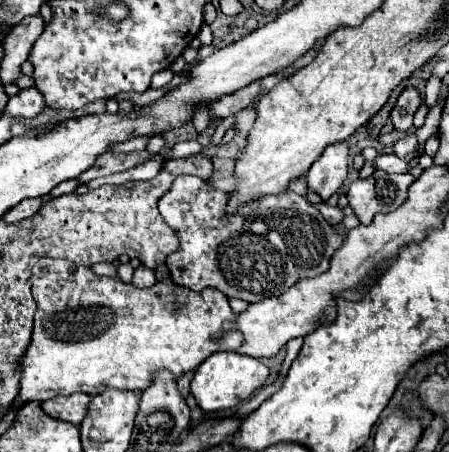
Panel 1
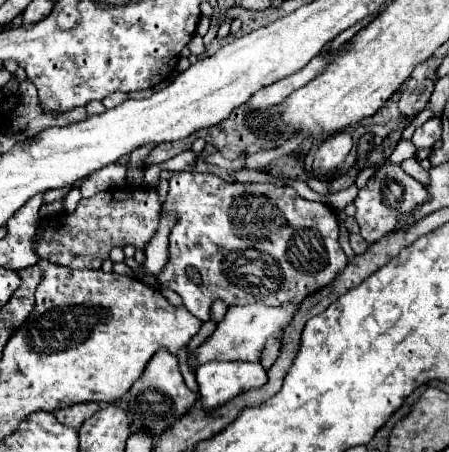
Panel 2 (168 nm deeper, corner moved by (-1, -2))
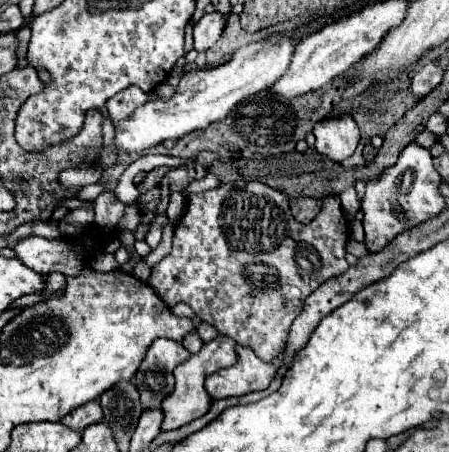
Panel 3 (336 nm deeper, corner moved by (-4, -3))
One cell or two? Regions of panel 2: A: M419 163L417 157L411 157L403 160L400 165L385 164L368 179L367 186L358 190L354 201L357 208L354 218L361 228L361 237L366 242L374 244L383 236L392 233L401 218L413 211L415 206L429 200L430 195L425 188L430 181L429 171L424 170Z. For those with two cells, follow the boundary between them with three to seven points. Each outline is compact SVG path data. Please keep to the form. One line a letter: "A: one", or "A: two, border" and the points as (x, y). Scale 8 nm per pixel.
A: two, border (400, 165), (406, 173), (424, 185)

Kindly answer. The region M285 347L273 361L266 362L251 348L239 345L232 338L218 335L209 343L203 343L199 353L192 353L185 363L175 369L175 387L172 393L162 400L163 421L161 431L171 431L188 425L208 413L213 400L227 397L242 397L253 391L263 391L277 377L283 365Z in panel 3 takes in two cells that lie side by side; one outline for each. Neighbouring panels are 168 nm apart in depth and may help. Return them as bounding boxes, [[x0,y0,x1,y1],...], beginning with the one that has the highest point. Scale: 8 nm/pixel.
[[161,335,237,431],[205,344,286,400]]

